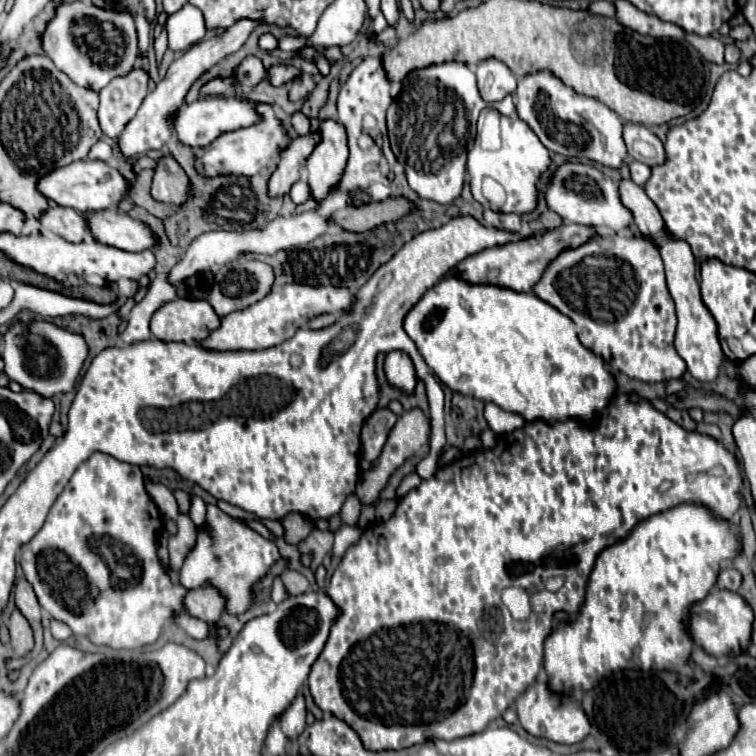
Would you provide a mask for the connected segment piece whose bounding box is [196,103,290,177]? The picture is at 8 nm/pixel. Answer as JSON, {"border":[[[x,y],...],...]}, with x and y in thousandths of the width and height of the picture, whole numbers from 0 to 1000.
{"border":[[[344,136],[341,147],[347,152],[347,160],[341,165],[333,165],[333,168],[325,168],[325,171],[315,171],[310,176],[291,179],[280,192],[267,197],[267,202],[259,208],[259,221],[272,234],[302,231],[302,229],[323,231],[323,234],[341,231],[344,226],[349,226],[357,218],[357,213],[362,210],[365,200],[376,197],[384,189],[384,181],[373,171],[373,163],[365,157],[360,142],[352,139],[352,136]]]}

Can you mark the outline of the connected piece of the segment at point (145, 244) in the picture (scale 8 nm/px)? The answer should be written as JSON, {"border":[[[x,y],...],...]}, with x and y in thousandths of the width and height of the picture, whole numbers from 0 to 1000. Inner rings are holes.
{"border":[[[140,276],[130,282],[114,282],[111,287],[124,313],[138,324],[175,335],[204,329],[209,324],[201,303],[190,292],[175,290],[169,282]]]}

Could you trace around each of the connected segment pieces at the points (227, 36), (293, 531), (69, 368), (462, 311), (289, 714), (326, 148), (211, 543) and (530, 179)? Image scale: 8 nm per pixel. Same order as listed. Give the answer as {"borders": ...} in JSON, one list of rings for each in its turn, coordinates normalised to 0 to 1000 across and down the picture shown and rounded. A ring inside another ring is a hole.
{"borders":[[[[320,25],[315,28],[312,33],[307,33],[304,38],[299,38],[296,44],[288,44],[283,46],[280,52],[272,52],[272,54],[265,54],[259,60],[254,60],[238,78],[233,78],[225,89],[222,89],[222,97],[220,102],[206,112],[204,120],[198,120],[193,126],[193,131],[188,134],[188,142],[183,144],[180,155],[164,168],[161,179],[156,181],[159,187],[159,197],[164,205],[169,208],[183,208],[185,202],[196,200],[196,197],[212,197],[228,179],[230,179],[230,152],[235,149],[235,142],[241,142],[243,136],[243,128],[249,123],[249,118],[254,115],[254,110],[267,99],[272,97],[275,91],[280,91],[294,75],[315,67],[323,54],[328,52],[328,46],[333,44],[333,38],[339,36],[336,28],[328,28],[328,25]]],[[[394,679],[378,681],[378,687],[373,687],[373,694],[376,694],[376,713],[384,721],[394,721],[413,702],[413,692]]],[[[63,425],[56,427],[24,427],[8,440],[8,459],[3,464],[8,496],[32,509],[37,517],[71,525],[98,515],[101,499],[116,470],[116,459],[106,443],[85,438]]],[[[603,366],[585,369],[545,406],[534,422],[534,435],[542,448],[548,448],[566,485],[593,515],[640,533],[656,533],[667,544],[690,549],[698,560],[706,554],[722,554],[722,560],[749,560],[749,554],[786,560],[815,520],[812,496],[804,491],[796,472],[786,470],[765,451],[759,425],[706,388],[622,377]]],[[[394,919],[386,933],[373,943],[370,948],[370,962],[378,970],[378,975],[392,978],[402,962],[405,962],[405,935],[402,935],[402,922]]],[[[437,157],[426,160],[423,173],[426,187],[410,205],[405,221],[407,221],[410,258],[415,266],[429,269],[434,255],[444,250],[452,237],[452,226],[460,210],[460,192],[455,168],[450,163],[442,163]]],[[[275,668],[275,702],[262,702],[262,716],[257,729],[246,737],[241,753],[238,753],[238,769],[243,776],[259,779],[270,771],[280,771],[288,776],[296,790],[302,792],[299,803],[304,811],[320,811],[331,798],[331,774],[336,774],[339,766],[349,763],[352,755],[370,739],[368,724],[362,716],[352,716],[344,705],[328,700],[320,689],[299,681],[283,668]]],[[[640,144],[635,149],[632,181],[630,181],[627,194],[619,200],[616,224],[619,224],[619,234],[622,234],[622,253],[638,274],[646,274],[659,282],[685,282],[685,284],[706,279],[709,269],[712,269],[714,237],[720,234],[720,229],[725,229],[728,218],[730,218],[728,200],[714,189],[712,179],[690,157],[669,155],[669,152],[659,149],[656,144]]]]}

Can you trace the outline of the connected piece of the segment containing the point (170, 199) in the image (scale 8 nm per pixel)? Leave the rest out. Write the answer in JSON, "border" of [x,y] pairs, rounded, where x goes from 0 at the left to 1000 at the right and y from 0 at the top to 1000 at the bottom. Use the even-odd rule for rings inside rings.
{"border":[[[217,208],[206,218],[198,255],[212,269],[241,274],[251,263],[251,237],[228,208]]]}

